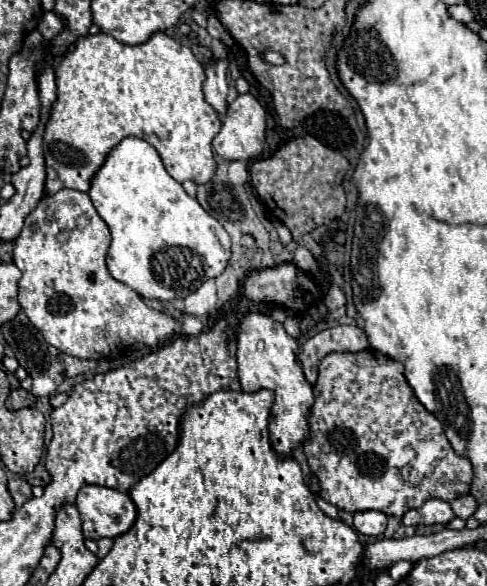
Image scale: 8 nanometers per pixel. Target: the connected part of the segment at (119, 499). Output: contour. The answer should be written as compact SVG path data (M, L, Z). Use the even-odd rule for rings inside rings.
M82 486L76 498L86 538L116 538L130 530L136 520L136 506L126 492L104 486Z

